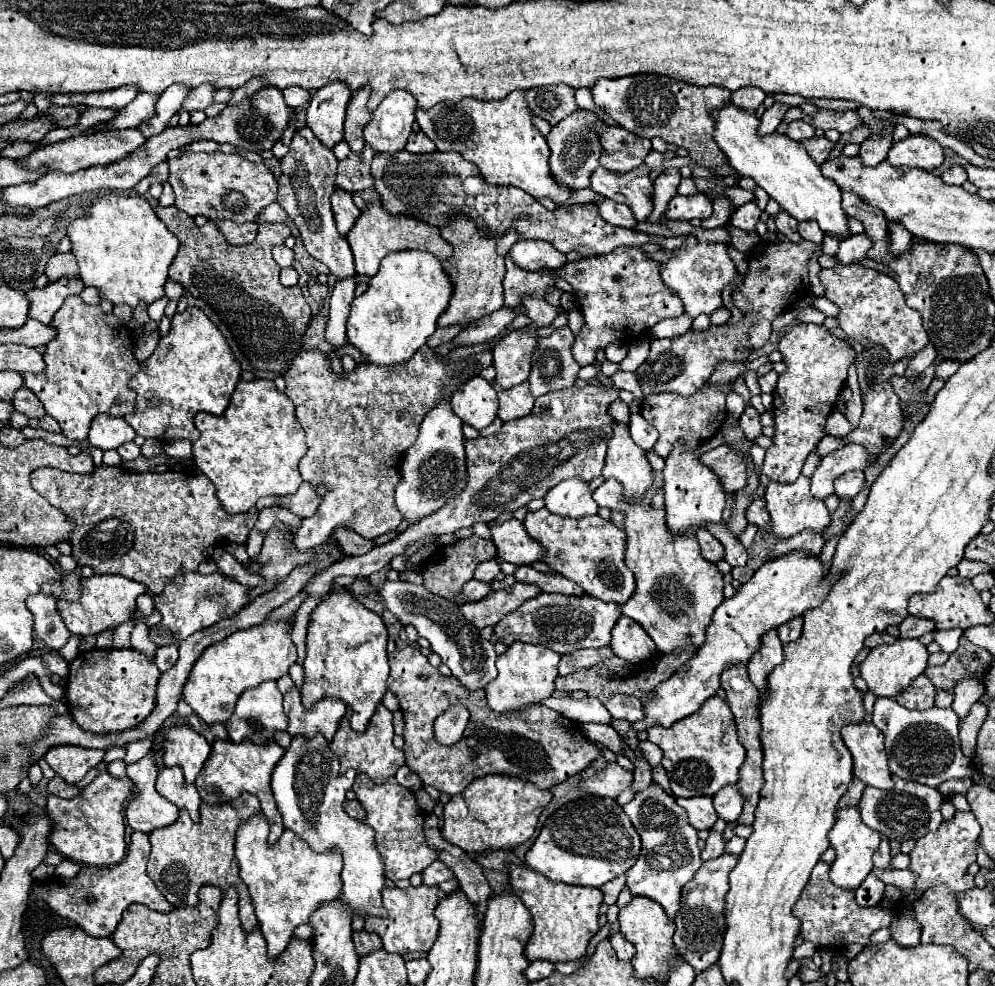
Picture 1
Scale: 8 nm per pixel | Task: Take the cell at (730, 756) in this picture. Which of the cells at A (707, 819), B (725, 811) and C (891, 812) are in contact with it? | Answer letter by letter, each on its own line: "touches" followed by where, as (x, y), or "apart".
A: touches (694, 796)
B: touches (723, 788)
C: apart

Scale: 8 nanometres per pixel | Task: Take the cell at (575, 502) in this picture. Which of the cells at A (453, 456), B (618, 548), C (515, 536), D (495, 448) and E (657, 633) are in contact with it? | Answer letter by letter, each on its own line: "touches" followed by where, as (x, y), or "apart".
A: apart
B: touches (567, 516)
C: apart
D: touches (563, 480)
E: touches (594, 500)

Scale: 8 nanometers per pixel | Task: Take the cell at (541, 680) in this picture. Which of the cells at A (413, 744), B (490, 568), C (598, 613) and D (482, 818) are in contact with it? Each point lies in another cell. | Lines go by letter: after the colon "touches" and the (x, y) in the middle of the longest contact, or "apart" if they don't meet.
A: touches (505, 713)
B: apart
C: touches (537, 645)
D: apart

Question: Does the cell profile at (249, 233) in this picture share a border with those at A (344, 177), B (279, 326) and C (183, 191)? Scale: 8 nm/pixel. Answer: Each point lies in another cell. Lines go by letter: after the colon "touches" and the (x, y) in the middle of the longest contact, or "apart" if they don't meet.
A: apart
B: touches (231, 242)
C: touches (234, 221)

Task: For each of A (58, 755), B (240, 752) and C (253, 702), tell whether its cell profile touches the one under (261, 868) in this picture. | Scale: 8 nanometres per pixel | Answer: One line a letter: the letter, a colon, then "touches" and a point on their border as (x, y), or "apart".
A: apart
B: touches (268, 830)
C: apart

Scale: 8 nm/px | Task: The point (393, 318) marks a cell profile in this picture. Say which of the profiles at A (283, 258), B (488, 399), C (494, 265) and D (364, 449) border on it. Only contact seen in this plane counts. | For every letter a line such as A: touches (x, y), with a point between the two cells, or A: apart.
A: apart
B: apart
C: touches (451, 294)
D: touches (396, 365)

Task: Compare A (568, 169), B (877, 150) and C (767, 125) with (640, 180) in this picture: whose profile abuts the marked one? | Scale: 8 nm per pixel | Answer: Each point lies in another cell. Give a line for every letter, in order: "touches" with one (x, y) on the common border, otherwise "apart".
A: touches (590, 176)
B: apart
C: apart

